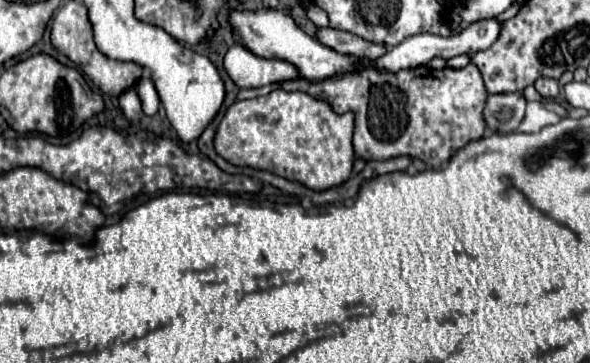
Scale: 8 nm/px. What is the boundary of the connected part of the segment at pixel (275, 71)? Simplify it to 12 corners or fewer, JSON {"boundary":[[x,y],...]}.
{"boundary":[[229,47],[225,71],[237,87],[263,87],[299,77],[291,63],[271,63]]}

